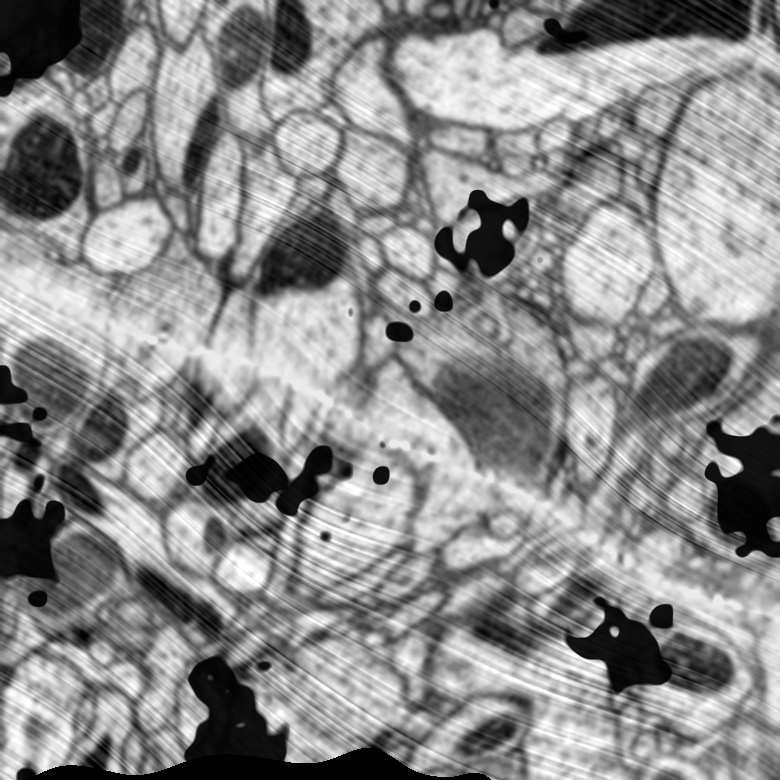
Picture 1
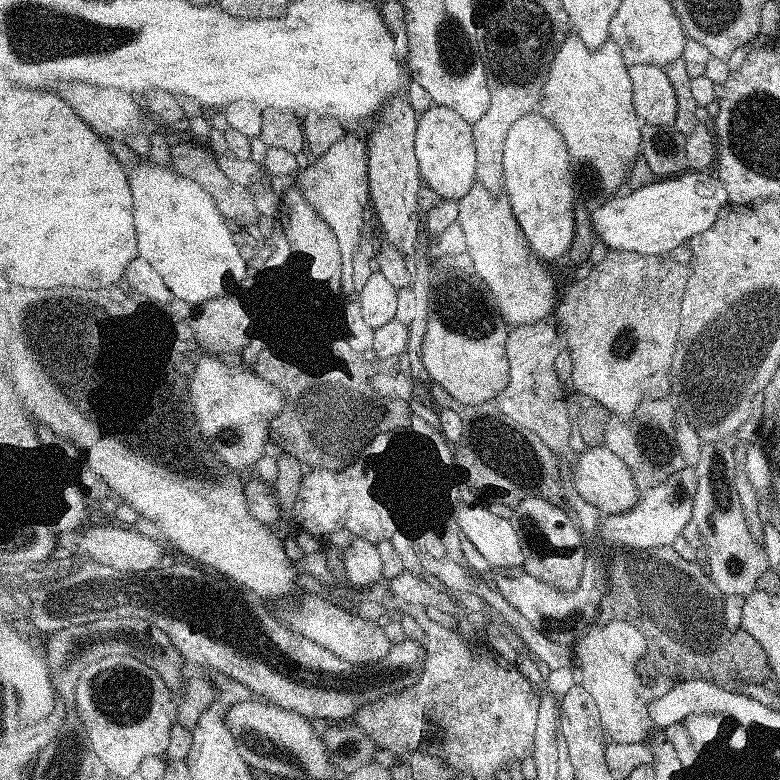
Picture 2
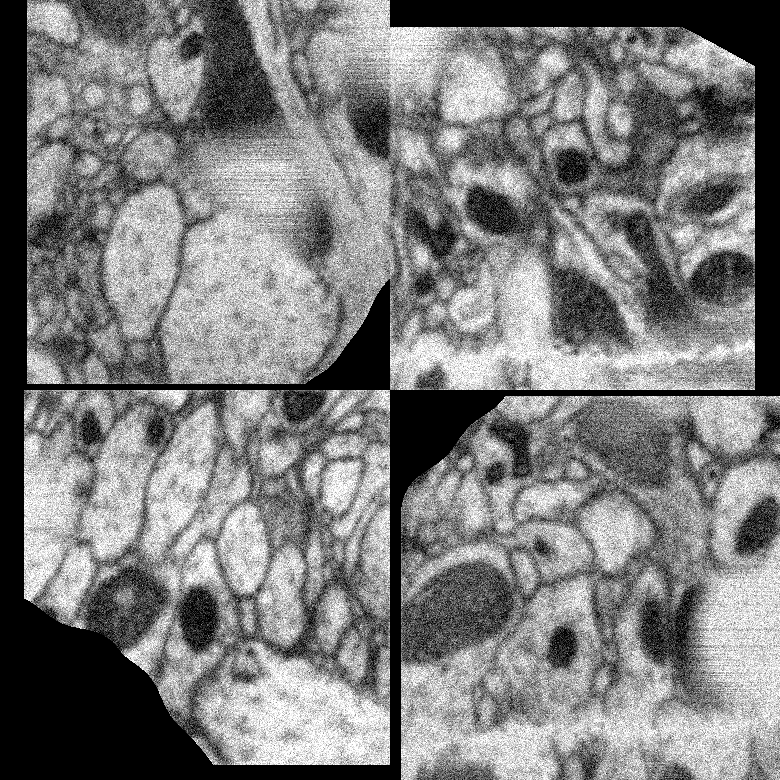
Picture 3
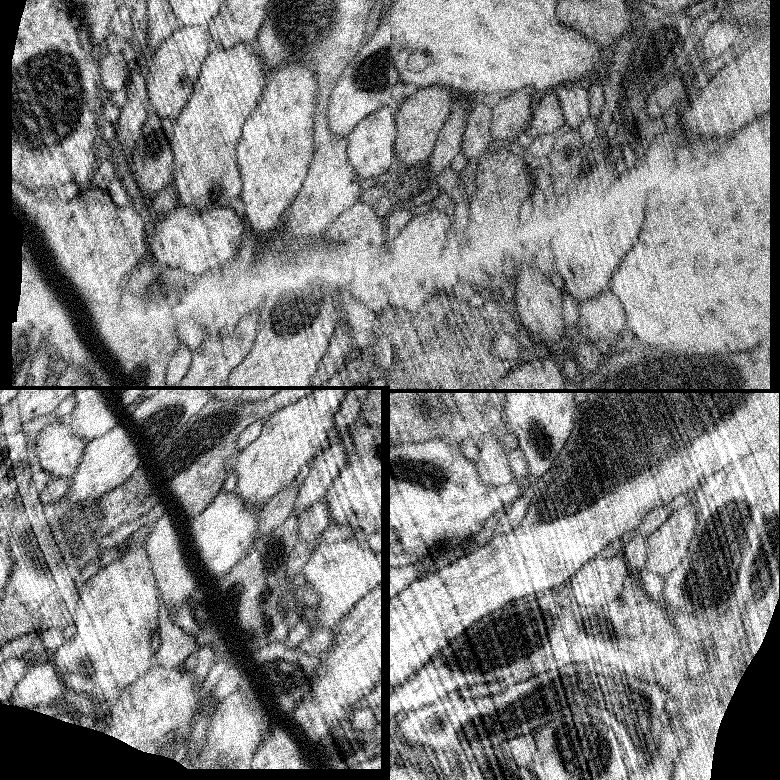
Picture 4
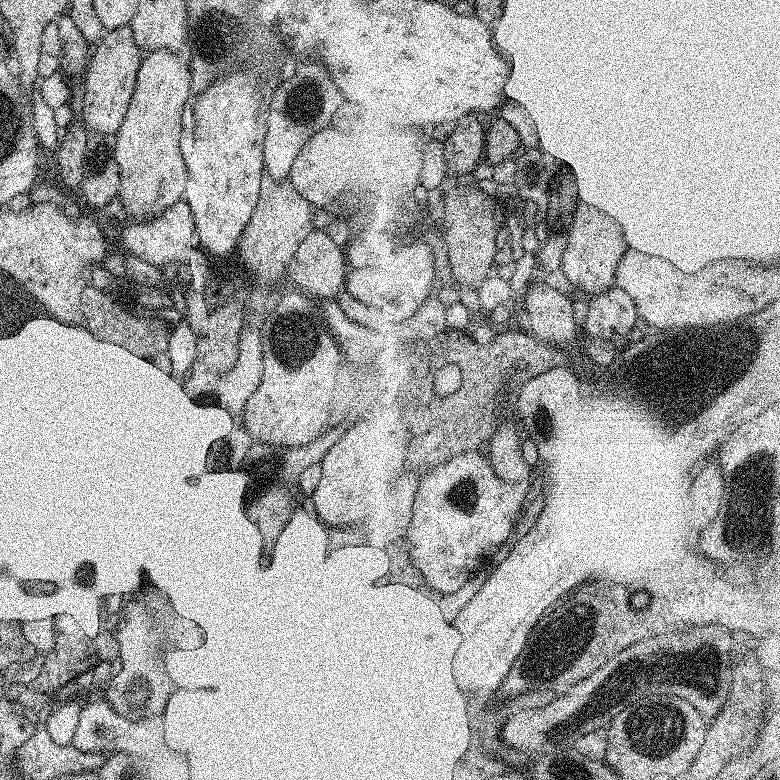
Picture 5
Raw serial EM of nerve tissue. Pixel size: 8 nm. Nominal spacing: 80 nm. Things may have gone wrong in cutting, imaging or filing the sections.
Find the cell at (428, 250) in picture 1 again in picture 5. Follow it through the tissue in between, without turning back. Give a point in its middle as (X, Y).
(398, 286)

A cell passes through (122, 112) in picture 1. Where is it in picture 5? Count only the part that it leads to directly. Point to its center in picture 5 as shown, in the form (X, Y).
(111, 74)

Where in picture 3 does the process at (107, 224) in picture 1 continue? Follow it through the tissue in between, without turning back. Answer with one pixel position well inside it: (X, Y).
(515, 750)

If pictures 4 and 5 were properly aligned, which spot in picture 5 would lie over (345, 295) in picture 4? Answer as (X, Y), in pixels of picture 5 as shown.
(341, 321)

